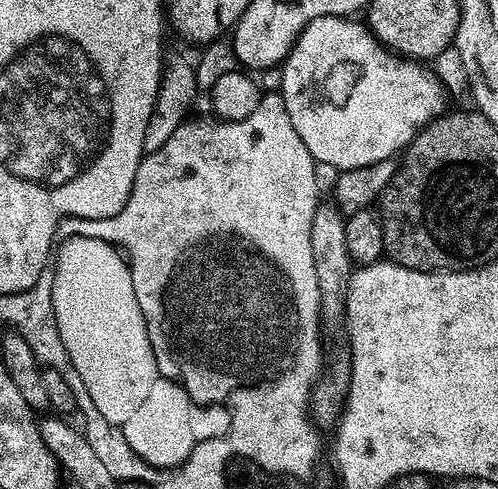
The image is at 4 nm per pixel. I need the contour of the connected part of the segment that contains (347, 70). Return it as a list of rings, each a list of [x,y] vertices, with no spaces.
[[[323,16],[311,20],[311,24],[307,24],[305,31],[298,36],[297,43],[290,48],[289,55],[285,57],[279,70],[279,73],[281,73],[279,93],[283,104],[287,108],[287,116],[291,116],[291,128],[295,128],[295,132],[299,132],[299,140],[303,140],[303,144],[310,156],[313,157],[314,163],[320,164],[322,167],[324,167],[323,165],[334,166],[334,171],[337,172],[350,170],[351,168],[363,168],[367,164],[377,164],[379,160],[394,157],[398,152],[404,151],[405,147],[412,142],[414,136],[420,130],[425,129],[427,123],[433,121],[434,118],[441,117],[447,110],[447,106],[445,106],[445,86],[425,67],[428,65],[417,60],[398,57],[398,55],[386,50],[364,21],[353,21],[357,20],[349,16],[344,18]]]

